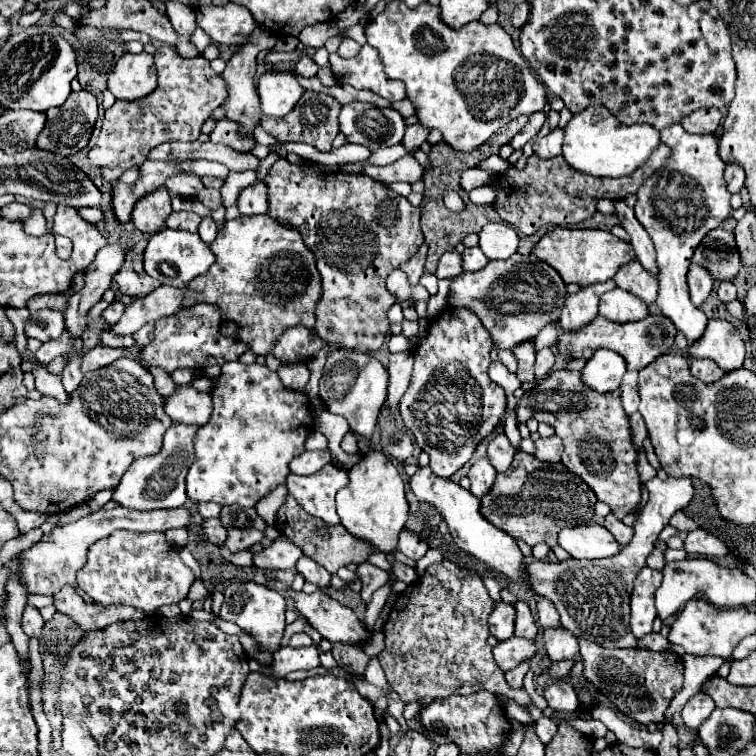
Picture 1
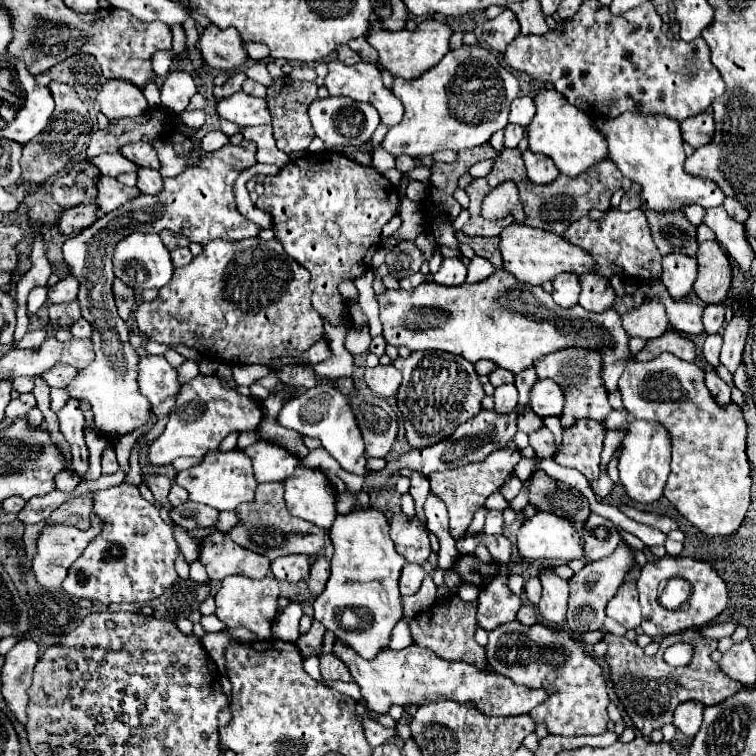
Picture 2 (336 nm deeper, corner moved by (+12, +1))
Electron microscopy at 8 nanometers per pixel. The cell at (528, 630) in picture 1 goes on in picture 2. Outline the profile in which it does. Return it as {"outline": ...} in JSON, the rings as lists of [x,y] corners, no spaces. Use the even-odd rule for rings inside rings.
{"outline":[[[522,605],[516,619],[522,623],[522,625],[532,625],[532,623],[538,623],[538,613],[532,605]]]}

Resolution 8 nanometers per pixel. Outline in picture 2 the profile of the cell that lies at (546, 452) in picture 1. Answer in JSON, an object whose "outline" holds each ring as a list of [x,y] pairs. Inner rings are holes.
{"outline":[[[542,427],[534,433],[530,433],[530,445],[534,447],[536,455],[546,459],[546,457],[552,457],[556,453],[556,443],[554,443],[554,435],[548,427]]]}

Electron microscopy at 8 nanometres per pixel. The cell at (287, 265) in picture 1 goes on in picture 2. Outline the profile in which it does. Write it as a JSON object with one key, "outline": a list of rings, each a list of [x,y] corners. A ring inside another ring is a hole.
{"outline":[[[250,237],[250,239],[244,239],[244,241],[220,241],[220,239],[214,239],[210,243],[204,245],[202,253],[196,255],[188,265],[184,267],[178,267],[174,271],[174,277],[168,285],[164,285],[160,291],[158,291],[158,297],[150,303],[142,303],[138,305],[134,317],[136,317],[136,325],[138,329],[150,339],[150,341],[158,341],[158,343],[166,343],[166,345],[174,345],[174,343],[184,343],[186,347],[198,351],[202,357],[210,357],[210,359],[218,359],[218,361],[228,361],[232,365],[236,363],[258,363],[258,365],[266,365],[268,369],[280,369],[284,365],[300,365],[300,357],[304,353],[304,349],[312,347],[316,341],[320,341],[324,337],[324,323],[320,319],[320,315],[314,311],[312,307],[312,289],[310,289],[310,273],[300,267],[292,257],[288,257],[280,245],[280,241],[276,239],[270,239],[270,241],[262,241],[258,237]]]}

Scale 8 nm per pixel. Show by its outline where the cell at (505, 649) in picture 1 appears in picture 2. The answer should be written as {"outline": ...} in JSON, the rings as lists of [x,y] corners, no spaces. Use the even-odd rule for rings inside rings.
{"outline":[[[518,621],[504,623],[490,631],[490,641],[486,645],[486,657],[490,663],[490,669],[496,673],[502,673],[510,677],[512,681],[528,687],[542,687],[548,691],[548,701],[544,705],[538,705],[532,709],[532,717],[536,723],[546,723],[548,731],[554,735],[600,735],[606,731],[606,725],[610,721],[608,717],[608,691],[606,681],[602,675],[602,667],[592,659],[592,655],[586,651],[586,647],[578,645],[568,633],[548,629],[542,623],[536,625],[520,625]]]}

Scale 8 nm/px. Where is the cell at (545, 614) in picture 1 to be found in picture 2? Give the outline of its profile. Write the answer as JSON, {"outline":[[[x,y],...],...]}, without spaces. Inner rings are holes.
{"outline":[[[530,577],[530,579],[528,579],[528,583],[524,585],[524,589],[526,589],[526,597],[528,597],[528,601],[530,601],[532,605],[538,605],[540,595],[542,595],[540,579],[538,579],[538,577]]]}

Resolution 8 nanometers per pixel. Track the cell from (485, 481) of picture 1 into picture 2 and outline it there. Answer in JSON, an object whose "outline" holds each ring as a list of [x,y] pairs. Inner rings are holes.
{"outline":[[[486,509],[486,525],[484,525],[484,533],[490,535],[502,535],[502,511],[496,509]]]}

